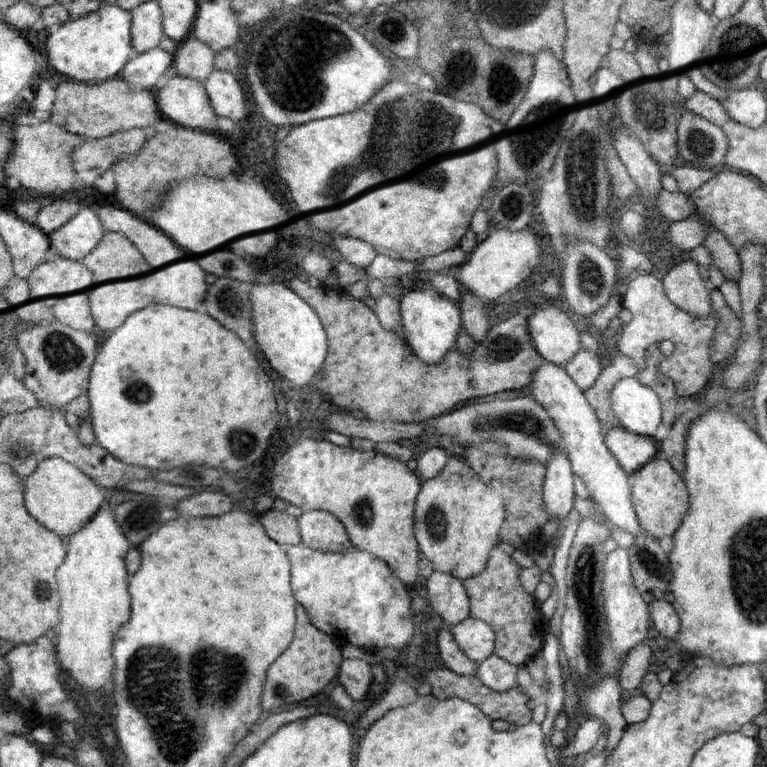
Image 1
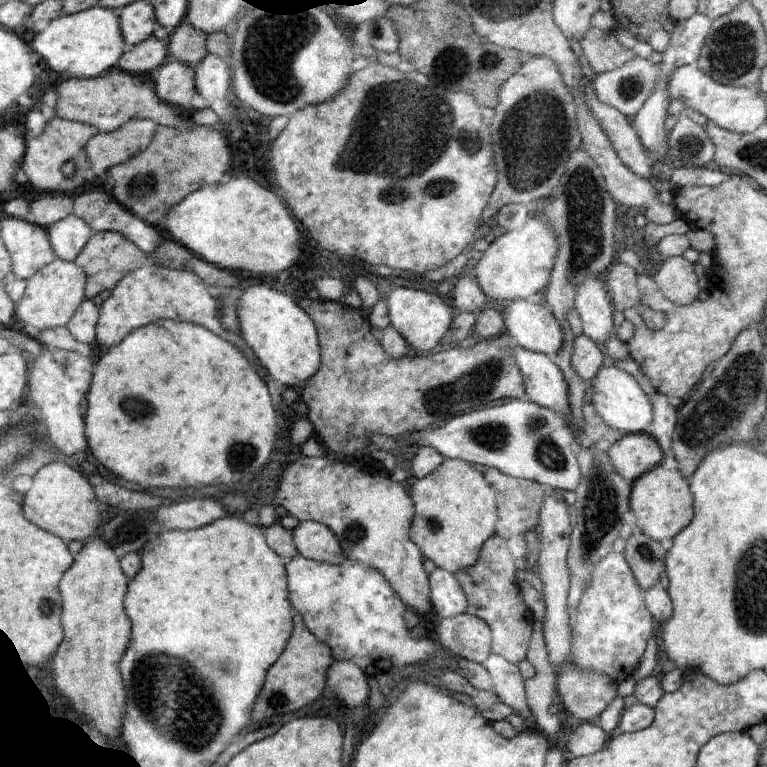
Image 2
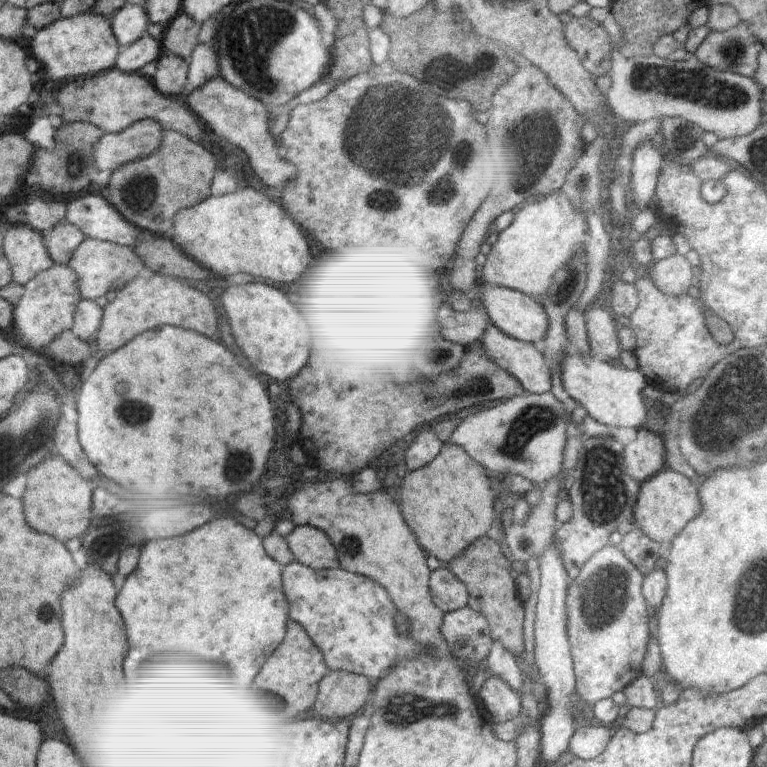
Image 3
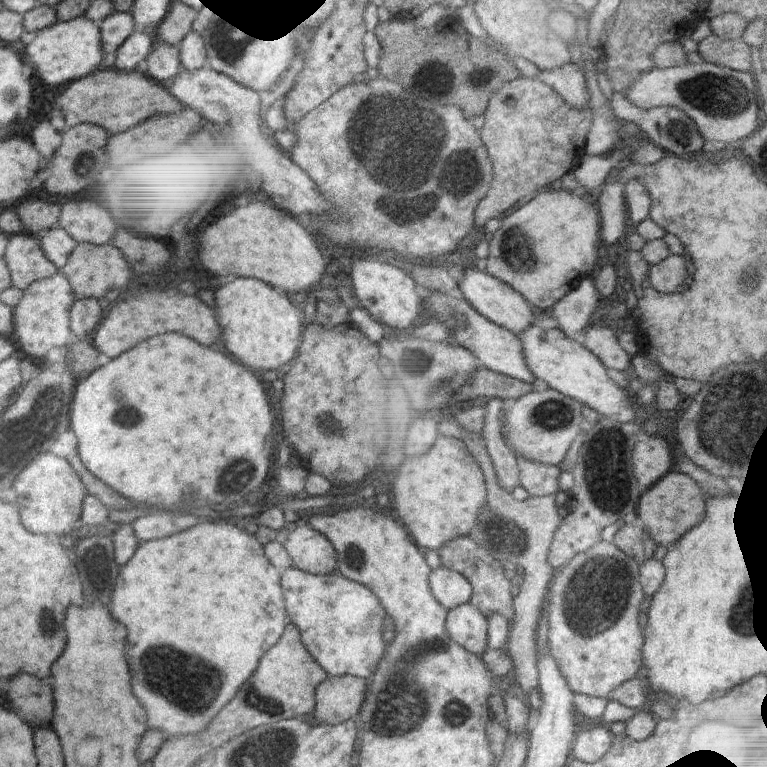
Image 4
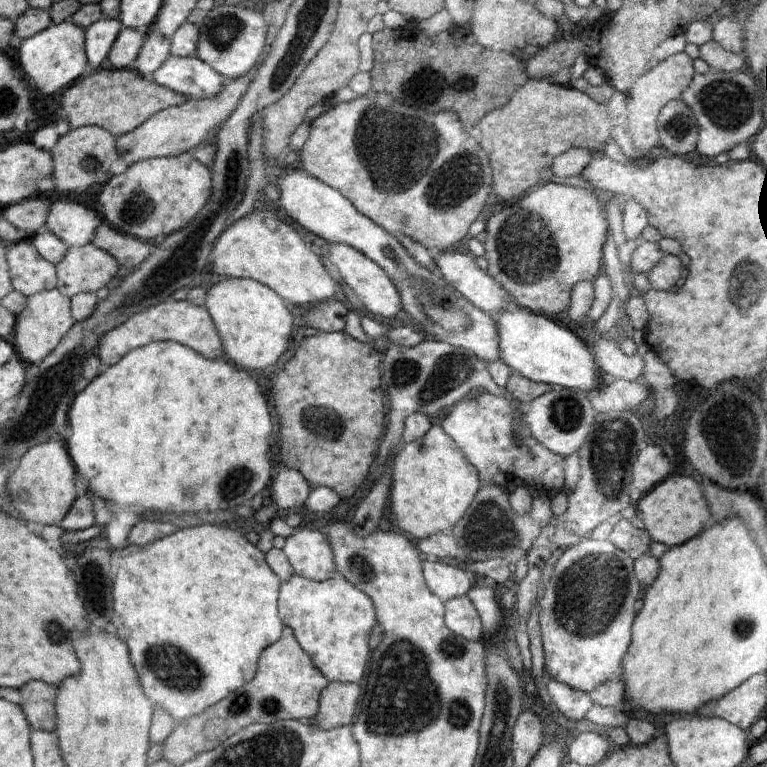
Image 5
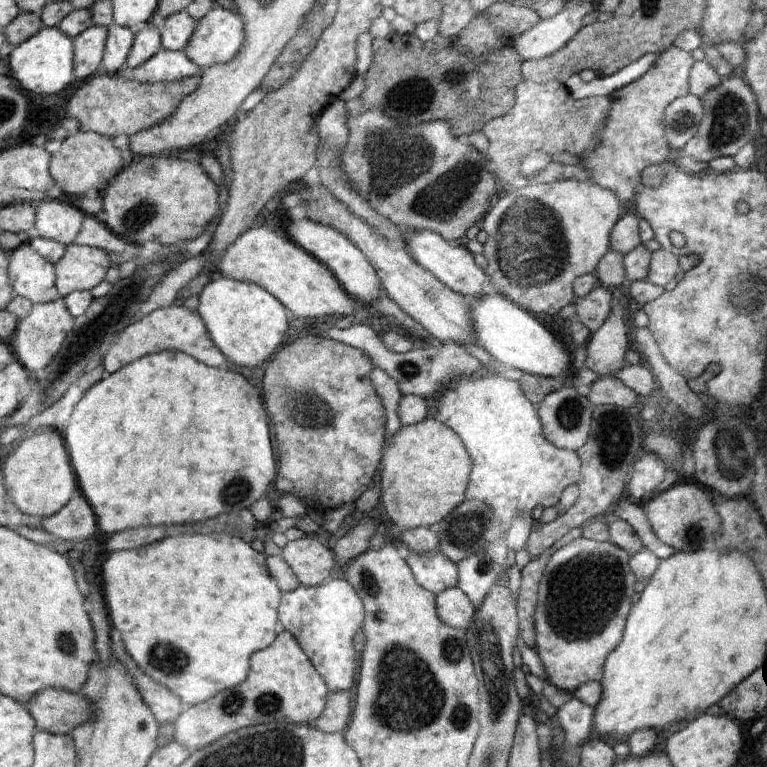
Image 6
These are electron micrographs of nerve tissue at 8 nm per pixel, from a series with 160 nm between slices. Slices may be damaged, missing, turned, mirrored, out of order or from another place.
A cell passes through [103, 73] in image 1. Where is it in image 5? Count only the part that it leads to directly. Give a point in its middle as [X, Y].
[56, 57]

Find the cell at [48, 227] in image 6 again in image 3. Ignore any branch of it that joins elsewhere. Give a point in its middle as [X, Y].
[98, 220]

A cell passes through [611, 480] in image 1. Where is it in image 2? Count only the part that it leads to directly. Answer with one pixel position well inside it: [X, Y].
[546, 384]

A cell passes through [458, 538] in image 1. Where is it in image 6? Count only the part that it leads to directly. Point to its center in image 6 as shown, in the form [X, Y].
[426, 468]

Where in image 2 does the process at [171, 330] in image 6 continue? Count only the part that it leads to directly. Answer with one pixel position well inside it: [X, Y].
[155, 293]

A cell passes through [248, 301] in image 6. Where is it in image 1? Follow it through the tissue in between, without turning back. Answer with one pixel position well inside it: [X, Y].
[290, 335]

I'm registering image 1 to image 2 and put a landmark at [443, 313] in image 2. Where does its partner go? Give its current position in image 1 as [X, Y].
[440, 304]

